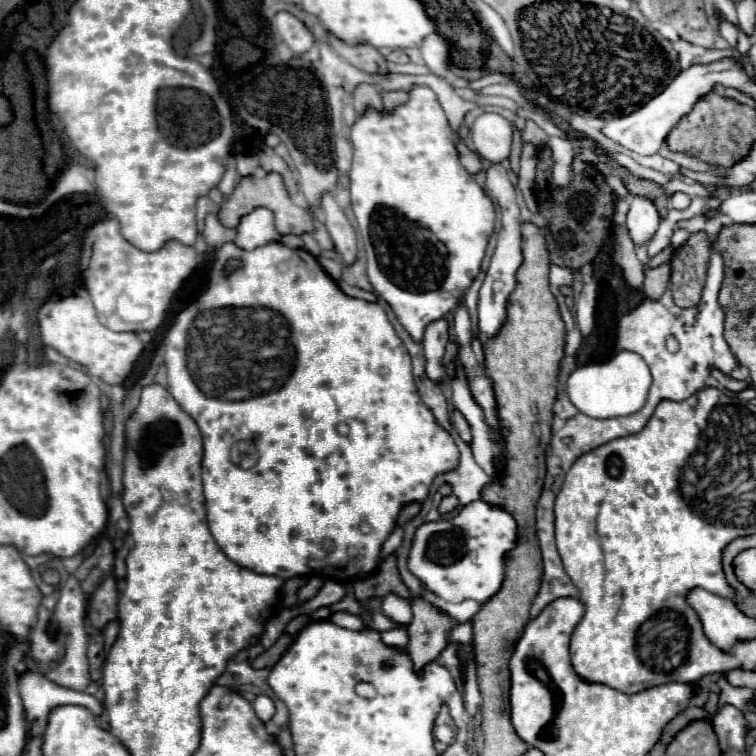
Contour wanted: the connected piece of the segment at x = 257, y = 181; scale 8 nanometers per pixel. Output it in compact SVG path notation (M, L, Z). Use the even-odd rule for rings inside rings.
M267 173L263 177L253 177L253 175L251 177L241 177L237 181L235 191L229 197L225 197L225 201L221 203L217 217L219 217L219 221L225 227L235 227L239 223L239 219L243 215L247 215L255 207L267 207L267 209L273 211L273 215L275 215L275 229L281 235L287 235L287 233L301 235L301 233L313 231L313 215L311 215L311 211L305 209L305 207L299 207L299 205L295 205L291 201L291 195L285 189L283 177L279 173Z

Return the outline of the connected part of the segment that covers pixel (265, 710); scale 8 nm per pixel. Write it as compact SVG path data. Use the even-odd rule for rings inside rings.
M259 695L255 701L253 701L253 707L255 707L255 713L257 717L263 721L263 723L269 723L271 717L275 715L275 703L269 695Z

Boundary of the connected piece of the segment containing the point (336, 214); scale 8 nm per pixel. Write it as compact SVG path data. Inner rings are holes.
M331 193L323 195L321 209L325 213L325 227L333 239L335 251L341 255L343 265L351 267L357 261L357 237L349 219L345 217L343 209L337 205Z

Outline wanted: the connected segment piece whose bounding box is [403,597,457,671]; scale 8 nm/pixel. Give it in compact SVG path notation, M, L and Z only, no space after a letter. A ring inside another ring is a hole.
M413 597L411 609L415 617L407 627L409 643L403 647L403 651L411 657L413 669L421 671L445 649L447 633L457 627L457 621L423 597Z

